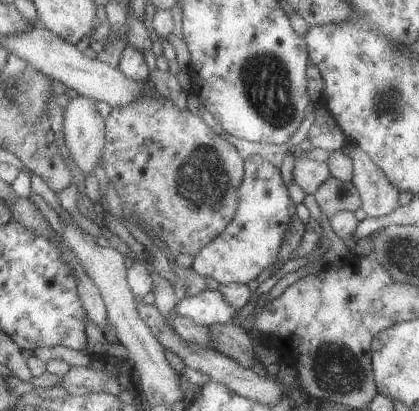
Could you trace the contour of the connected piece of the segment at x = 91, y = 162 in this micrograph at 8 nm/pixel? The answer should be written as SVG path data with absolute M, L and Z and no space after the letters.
M78 95L69 99L63 108L64 140L70 150L71 158L82 170L84 177L95 172L96 164L100 163L105 147L105 117L98 111L96 101L86 96Z

